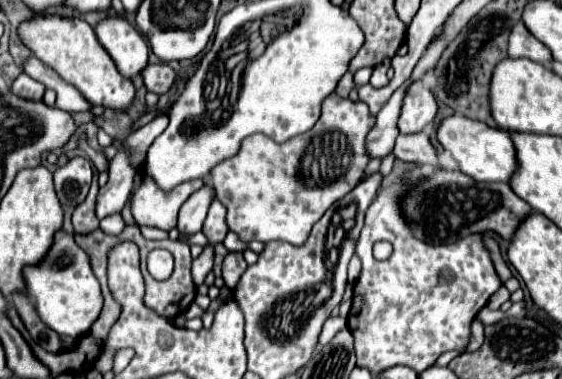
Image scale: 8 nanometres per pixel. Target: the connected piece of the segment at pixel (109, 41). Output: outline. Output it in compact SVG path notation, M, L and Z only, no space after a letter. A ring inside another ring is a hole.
M123 17L103 19L95 27L95 33L123 77L133 77L143 71L147 65L149 47L143 35Z

